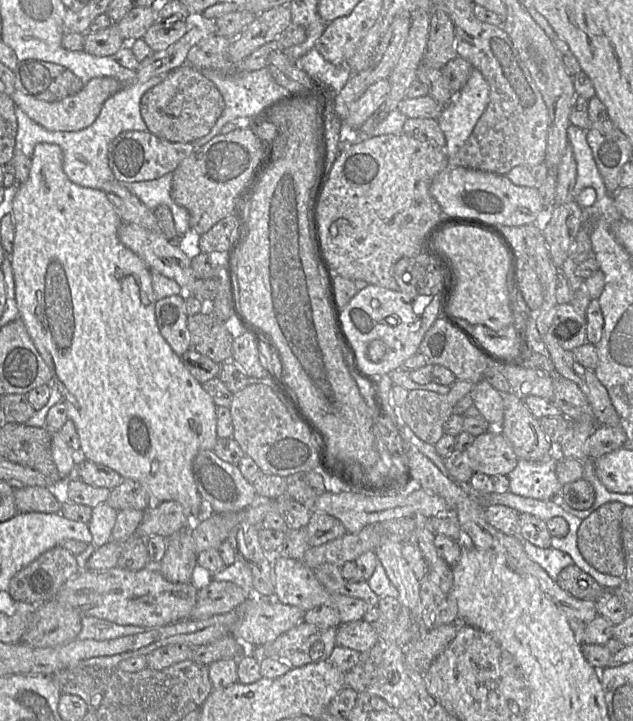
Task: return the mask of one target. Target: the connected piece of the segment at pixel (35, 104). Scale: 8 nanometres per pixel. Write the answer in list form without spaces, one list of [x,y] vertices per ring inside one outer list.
[[[112,77],[92,78],[75,95],[60,101],[46,102],[20,91],[11,95],[15,105],[23,110],[30,119],[49,131],[79,131],[92,125],[97,119],[104,102],[122,88],[121,83]]]

